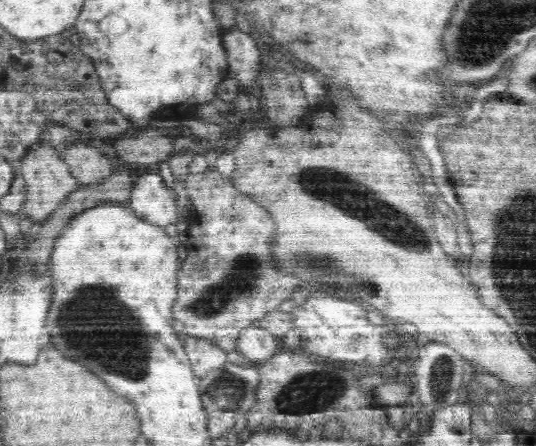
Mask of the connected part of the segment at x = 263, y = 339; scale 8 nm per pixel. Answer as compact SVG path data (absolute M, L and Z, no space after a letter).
M251 324L240 331L236 350L248 359L249 365L266 362L280 350L279 339L261 326Z

